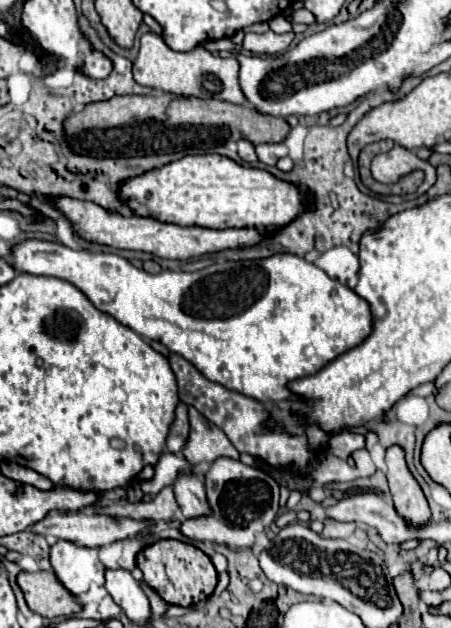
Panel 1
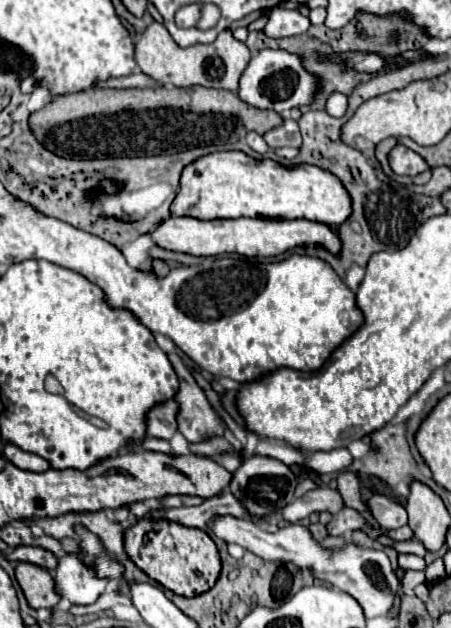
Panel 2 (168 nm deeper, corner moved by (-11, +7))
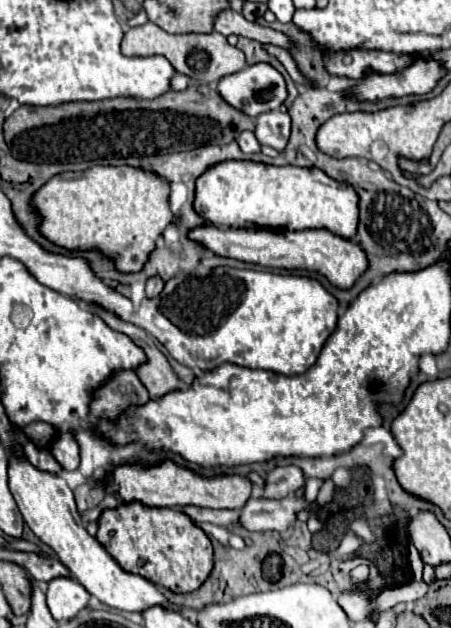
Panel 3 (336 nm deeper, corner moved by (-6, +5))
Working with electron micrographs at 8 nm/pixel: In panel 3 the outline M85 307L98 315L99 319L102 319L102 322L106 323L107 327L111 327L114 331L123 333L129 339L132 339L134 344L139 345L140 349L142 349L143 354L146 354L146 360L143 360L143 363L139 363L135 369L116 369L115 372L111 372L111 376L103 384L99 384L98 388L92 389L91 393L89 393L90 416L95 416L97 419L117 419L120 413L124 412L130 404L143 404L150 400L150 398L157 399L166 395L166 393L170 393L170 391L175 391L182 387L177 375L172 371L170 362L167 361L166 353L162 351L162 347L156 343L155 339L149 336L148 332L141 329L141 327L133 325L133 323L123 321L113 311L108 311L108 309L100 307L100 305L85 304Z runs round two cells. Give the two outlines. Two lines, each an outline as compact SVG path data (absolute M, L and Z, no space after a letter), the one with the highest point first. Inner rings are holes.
M85 304L85 307L98 315L107 327L111 327L114 331L123 333L132 339L134 344L139 345L142 349L143 354L146 354L146 360L139 363L138 367L133 370L143 387L146 387L151 398L157 399L182 387L177 375L172 371L170 362L167 361L166 353L162 351L162 347L156 343L155 339L149 336L148 332L133 323L123 321L113 311L108 311L100 305Z
M116 369L111 376L89 393L89 414L97 419L117 419L130 404L143 404L150 395L134 370Z

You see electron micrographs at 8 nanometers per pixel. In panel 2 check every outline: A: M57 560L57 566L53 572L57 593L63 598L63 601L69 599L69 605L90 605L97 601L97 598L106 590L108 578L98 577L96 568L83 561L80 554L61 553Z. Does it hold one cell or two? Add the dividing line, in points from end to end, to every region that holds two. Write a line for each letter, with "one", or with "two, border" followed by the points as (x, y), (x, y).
A: one

